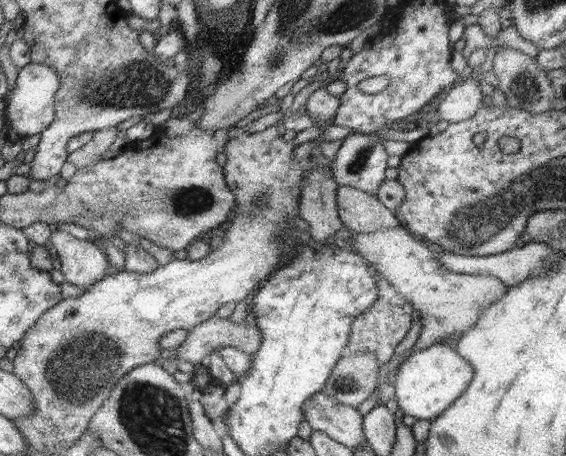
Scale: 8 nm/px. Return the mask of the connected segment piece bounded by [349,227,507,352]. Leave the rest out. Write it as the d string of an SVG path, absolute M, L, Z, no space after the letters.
M379 228L375 232L361 234L361 232L350 232L349 244L355 248L355 252L365 259L367 266L373 266L373 272L379 273L385 281L389 282L398 295L411 303L411 308L419 311L421 323L420 333L412 346L412 350L423 350L433 343L439 343L440 339L451 336L454 332L465 333L467 329L475 324L479 315L489 308L495 301L505 295L507 287L494 276L475 276L451 272L441 266L437 255L423 245L420 238L416 238L407 232L406 228Z

